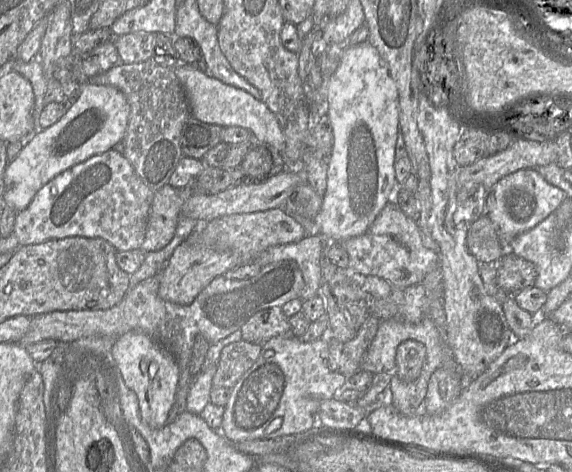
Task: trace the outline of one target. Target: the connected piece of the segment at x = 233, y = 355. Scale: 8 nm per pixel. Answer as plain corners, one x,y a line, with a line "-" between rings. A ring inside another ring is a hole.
244,340
225,346
218,361
217,371
212,380
212,388
232,389
242,375
250,369
261,353
261,344

